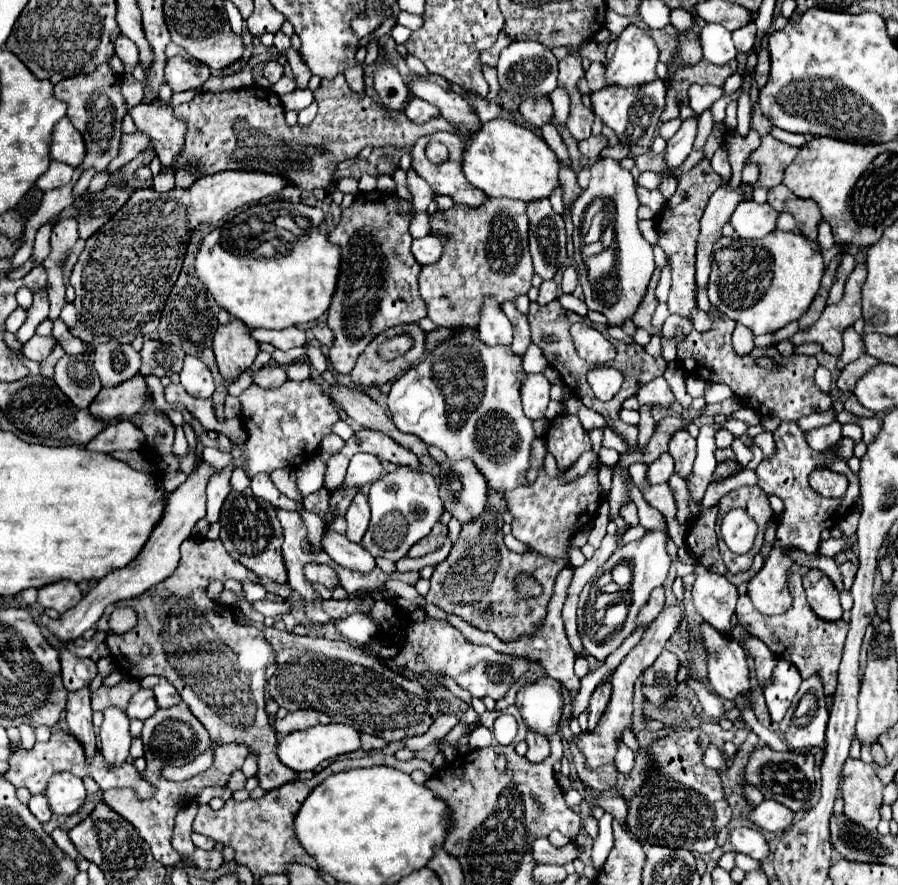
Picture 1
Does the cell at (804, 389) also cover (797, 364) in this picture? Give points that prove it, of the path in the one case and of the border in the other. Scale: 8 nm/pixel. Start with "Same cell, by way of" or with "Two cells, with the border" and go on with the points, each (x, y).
Same cell, by way of (802, 387), (798, 377)

